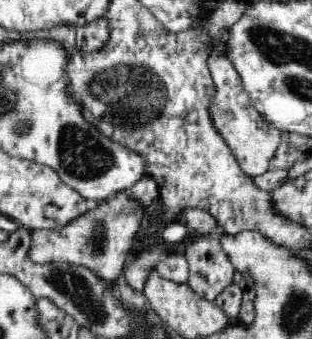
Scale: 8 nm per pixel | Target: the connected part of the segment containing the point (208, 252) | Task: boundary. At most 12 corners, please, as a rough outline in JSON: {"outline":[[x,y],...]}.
{"outline":[[225,228],[201,233],[182,251],[187,285],[210,301],[233,284]]}

